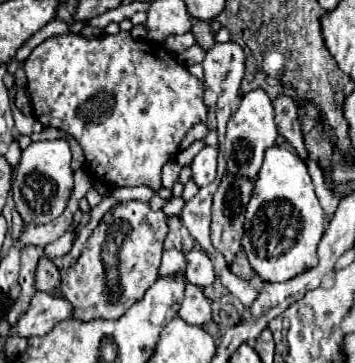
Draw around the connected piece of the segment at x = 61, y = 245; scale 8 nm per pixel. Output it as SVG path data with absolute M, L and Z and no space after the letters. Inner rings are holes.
M75 226L75 230L71 230L71 232L65 232L65 234L63 234L59 240L55 240L55 242L47 244L43 254L45 254L47 258L57 258L57 256L67 254L67 252L71 250L73 242L77 240L77 228L79 228L79 226Z

